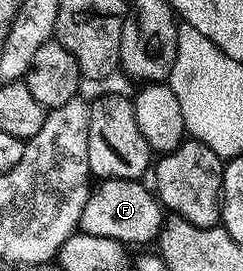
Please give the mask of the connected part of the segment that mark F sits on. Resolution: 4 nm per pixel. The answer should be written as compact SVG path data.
M106 178L92 187L79 227L80 233L91 236L107 236L126 244L132 242L152 243L161 232L163 207L154 191L145 187L141 180Z

